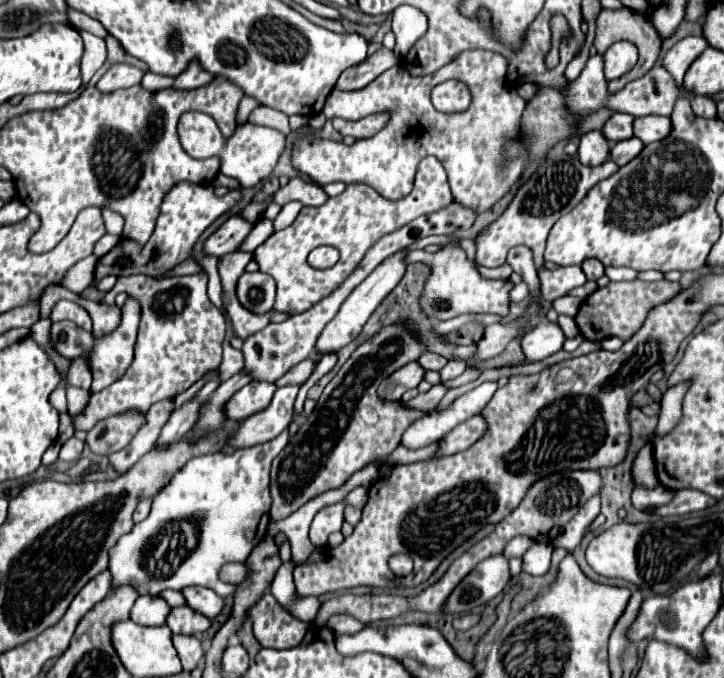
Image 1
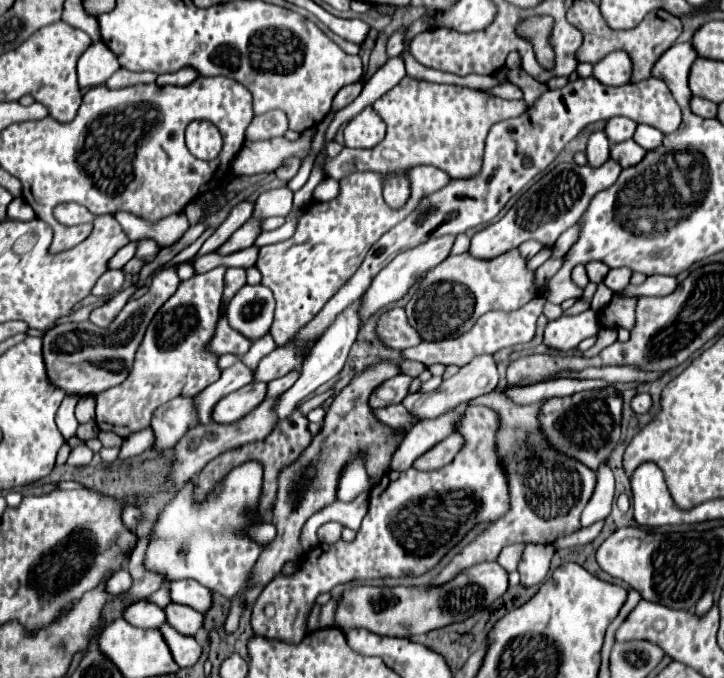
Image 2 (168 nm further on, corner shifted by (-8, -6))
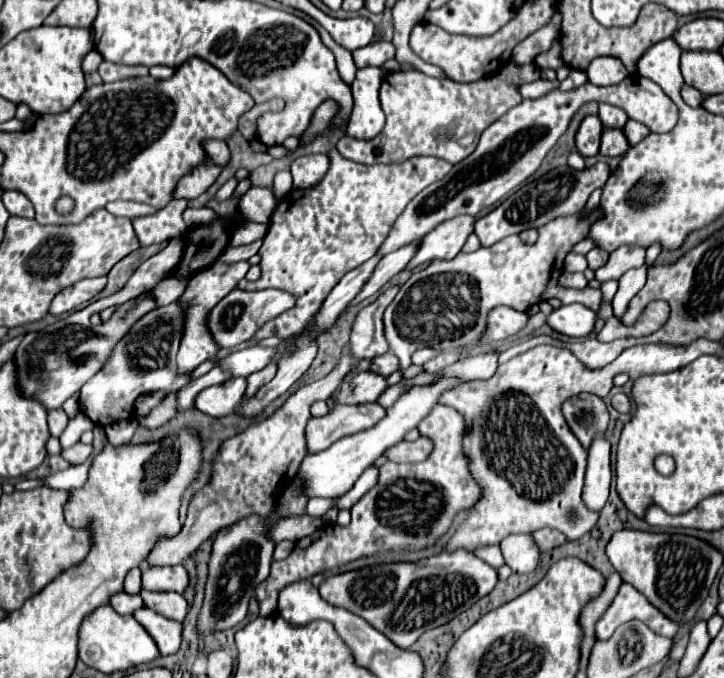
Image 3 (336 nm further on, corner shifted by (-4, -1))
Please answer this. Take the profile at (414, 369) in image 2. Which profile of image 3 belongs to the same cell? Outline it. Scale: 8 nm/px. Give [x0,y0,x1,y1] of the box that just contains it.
[370,353,400,375]

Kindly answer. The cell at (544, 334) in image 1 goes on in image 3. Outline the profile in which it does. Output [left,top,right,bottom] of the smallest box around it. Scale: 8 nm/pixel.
[546,305,596,337]

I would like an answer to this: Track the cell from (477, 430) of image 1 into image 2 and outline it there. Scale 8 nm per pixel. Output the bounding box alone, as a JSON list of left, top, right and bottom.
[412,432,464,470]

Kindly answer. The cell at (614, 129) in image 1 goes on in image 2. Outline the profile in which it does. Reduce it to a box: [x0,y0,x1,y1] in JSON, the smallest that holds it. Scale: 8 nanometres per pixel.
[606,116,636,144]

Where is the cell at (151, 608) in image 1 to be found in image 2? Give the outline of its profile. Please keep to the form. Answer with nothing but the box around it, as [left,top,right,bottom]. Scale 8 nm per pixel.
[124,602,166,628]

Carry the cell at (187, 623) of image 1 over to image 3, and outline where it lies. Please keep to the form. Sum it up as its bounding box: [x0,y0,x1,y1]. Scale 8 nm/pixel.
[140,591,188,621]

